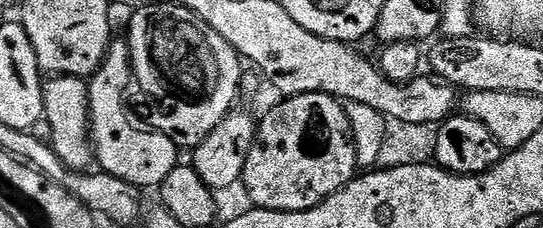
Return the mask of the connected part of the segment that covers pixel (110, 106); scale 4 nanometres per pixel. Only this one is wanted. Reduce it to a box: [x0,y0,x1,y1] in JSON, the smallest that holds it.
[88,40,179,190]

